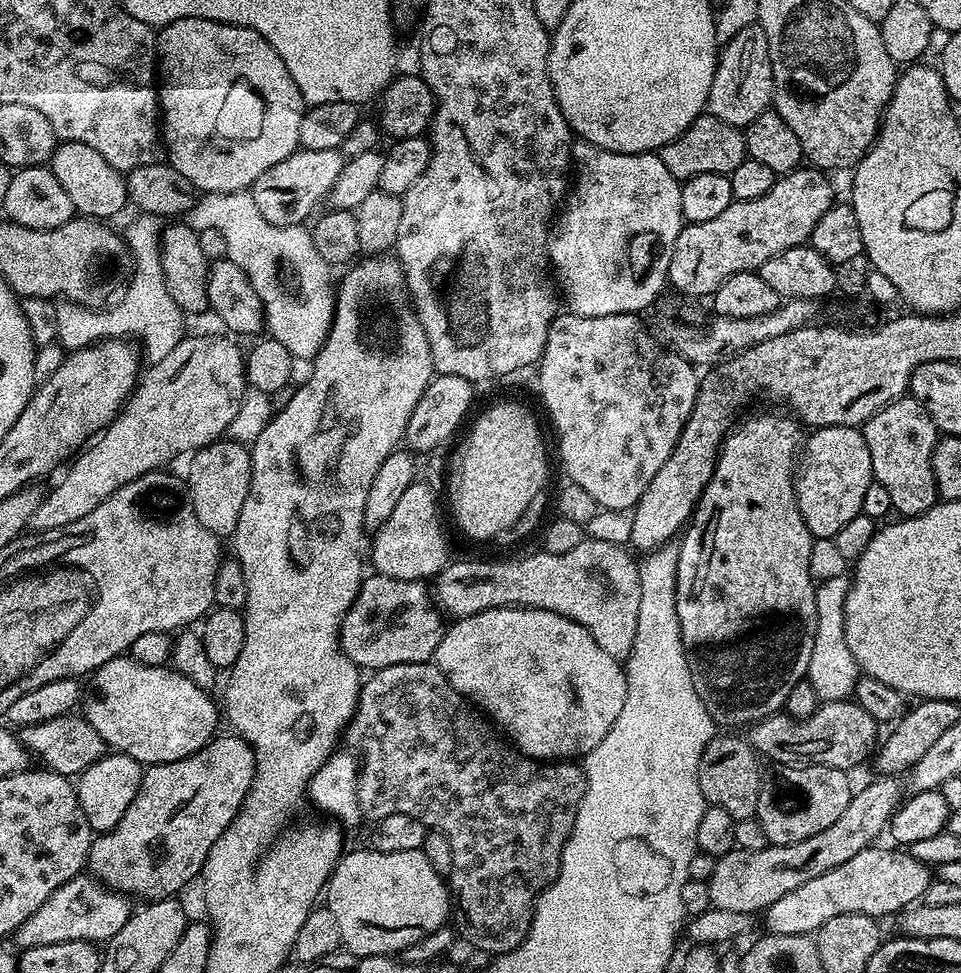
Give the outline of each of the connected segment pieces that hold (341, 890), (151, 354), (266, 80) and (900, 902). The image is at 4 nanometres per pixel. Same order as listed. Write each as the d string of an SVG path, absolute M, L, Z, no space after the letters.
M365 846L341 855L326 885L326 907L338 921L340 943L347 951L355 956L391 956L449 923L450 888L445 877L430 866L430 858L422 850L398 850L398 854L390 854Z
M143 214L137 215L137 220L133 222L132 225L129 226L128 232L126 231L126 239L128 242L128 251L132 253L132 264L134 267L131 269L132 272L132 281L127 284L123 289L124 297L121 298L120 301L117 302L116 305L113 306L109 312L100 312L104 310L97 310L92 306L85 306L82 304L70 304L67 302L60 302L56 304L57 310L57 336L56 340L58 344L61 344L64 347L64 350L68 352L77 352L79 348L90 348L100 343L102 340L123 340L125 338L131 338L133 341L140 340L139 347L142 349L142 356L145 361L149 365L157 364L158 362L162 362L162 358L166 358L166 354L170 354L170 350L174 350L174 346L176 345L176 341L178 339L178 333L176 333L176 320L172 317L172 312L174 313L174 305L172 299L170 298L170 290L166 290L166 282L164 281L164 275L162 274L162 258L160 257L160 233L162 231L162 224L157 217L154 216L145 216Z
M178 18L174 22L164 25L159 29L158 39L156 41L156 51L158 53L158 95L160 98L160 115L162 117L162 139L166 149L167 163L171 164L182 178L186 178L201 193L209 192L247 192L251 189L252 183L270 166L278 166L282 158L290 158L300 148L299 131L302 130L302 118L306 111L306 105L300 88L290 78L290 70L286 70L286 62L278 58L278 50L249 28L243 28L237 24L223 24L214 22L206 18Z
M880 847L862 850L854 854L854 858L842 862L842 866L834 866L834 870L818 874L818 878L810 878L806 886L798 886L798 890L790 890L790 894L778 898L778 902L762 913L764 924L768 927L765 929L773 936L807 936L816 933L825 922L830 922L830 918L838 918L838 914L866 914L883 918L891 912L899 914L923 901L926 886L930 886L934 879L933 869L918 862L911 851Z

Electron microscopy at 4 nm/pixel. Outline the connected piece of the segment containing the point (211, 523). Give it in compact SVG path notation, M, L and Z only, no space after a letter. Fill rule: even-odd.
M221 438L199 449L191 460L186 483L194 514L198 514L198 522L202 522L202 526L206 526L206 530L210 530L218 538L231 537L232 531L238 526L242 502L246 502L246 494L250 490L251 451L237 440Z

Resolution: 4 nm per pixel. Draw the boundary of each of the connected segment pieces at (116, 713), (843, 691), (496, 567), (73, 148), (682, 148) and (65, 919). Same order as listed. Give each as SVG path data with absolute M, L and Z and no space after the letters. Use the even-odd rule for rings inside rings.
M125 654L115 656L92 672L90 680L92 685L89 688L87 685L86 695L82 700L84 719L90 722L90 726L94 726L94 730L98 730L98 734L102 734L105 745L113 753L134 758L142 766L178 762L202 750L217 735L216 723L222 720L217 701L215 704L205 689L194 686L190 678L171 666L146 666Z
M828 574L817 583L814 606L818 606L818 630L814 630L814 654L810 654L810 666L806 679L814 686L814 694L820 701L846 700L856 691L856 682L862 673L850 646L846 642L844 607L850 580L844 574Z
M585 538L578 542L578 546L574 546L574 550L566 550L566 554L550 554L549 552L545 552L543 550L537 550L533 556L524 556L521 560L453 559L444 569L441 570L440 575L435 577L434 600L441 613L447 614L452 618L473 616L482 610L490 610L491 608L541 608L542 610L557 612L566 618L570 618L574 622L578 622L578 626L585 628L586 631L594 638L594 642L598 642L598 646L602 646L602 650L606 650L606 654L610 654L616 660L624 662L627 661L628 656L632 653L632 647L634 646L634 634L638 634L638 602L642 602L640 565L635 559L632 561L631 554L633 555L633 553L629 551L625 545L615 545L614 542L602 542L591 538Z
M69 140L57 143L50 161L50 167L54 178L62 182L62 190L70 194L70 202L76 207L81 217L111 221L111 216L116 216L123 210L124 204L129 203L128 186L125 177L98 150L93 150L82 142L70 142Z
M710 114L694 118L694 122L690 122L690 126L682 130L682 134L678 134L678 138L674 138L658 152L662 166L666 166L666 170L670 170L670 174L674 174L674 178L681 182L698 174L731 176L734 170L738 170L738 166L742 166L747 154L743 131Z
M81 874L70 878L18 930L14 933L17 949L33 948L34 946L54 946L54 942L90 942L99 945L101 942L113 940L126 926L134 911L134 904L123 892L115 892L113 888L107 888L91 874Z

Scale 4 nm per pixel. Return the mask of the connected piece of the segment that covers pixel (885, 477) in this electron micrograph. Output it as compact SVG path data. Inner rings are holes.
M911 394L900 396L882 410L878 410L878 414L870 417L862 426L862 431L866 438L866 450L870 450L873 481L881 484L890 493L892 508L898 510L901 517L907 518L922 514L934 507L938 502L938 493L932 469L932 455L936 449L938 429L931 414L924 409L923 404Z

